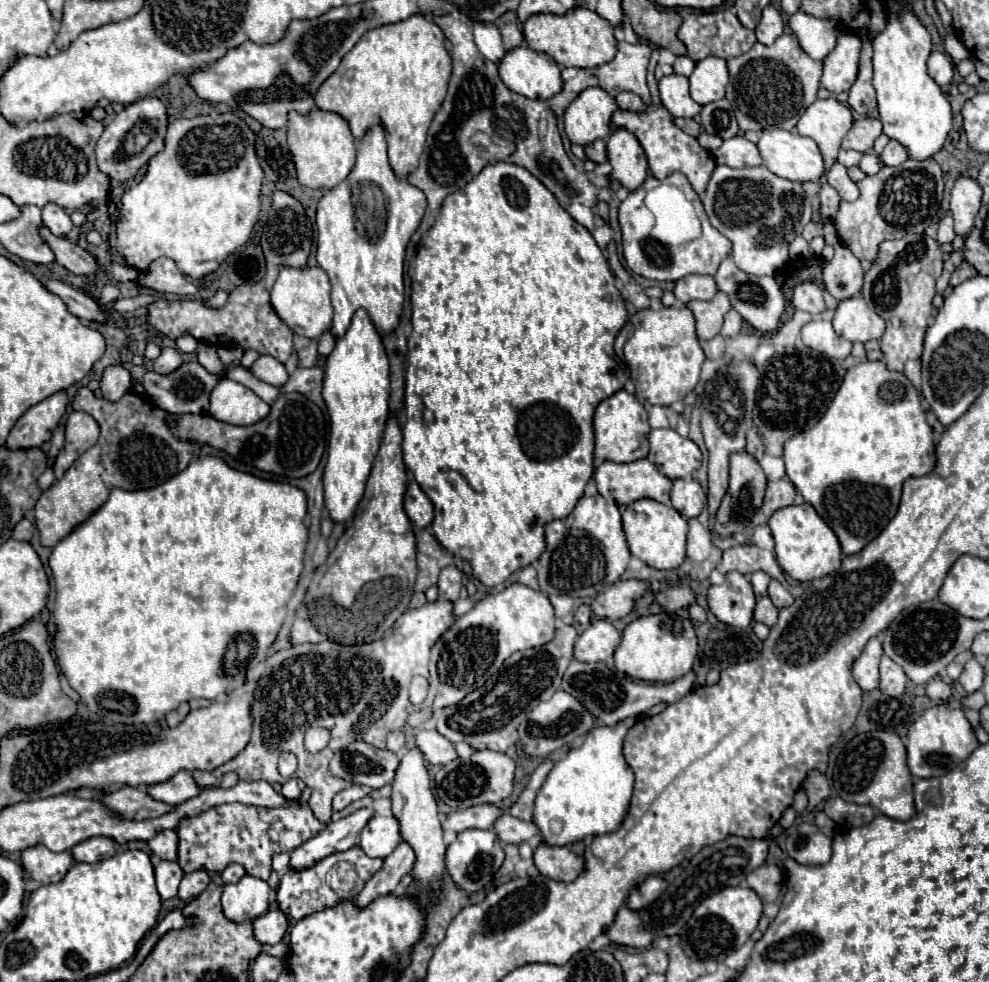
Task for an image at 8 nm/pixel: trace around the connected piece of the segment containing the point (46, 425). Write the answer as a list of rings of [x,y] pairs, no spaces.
[[[60,390],[46,400],[38,402],[36,406],[28,408],[10,430],[6,446],[12,450],[42,446],[52,438],[52,432],[60,424],[68,406],[66,390]]]

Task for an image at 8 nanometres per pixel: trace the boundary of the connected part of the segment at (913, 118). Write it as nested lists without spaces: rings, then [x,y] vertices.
[[[904,4],[900,14],[888,14],[886,30],[874,38],[874,88],[884,134],[898,140],[908,150],[908,156],[918,162],[938,154],[952,130],[950,102],[926,70],[930,50],[930,34]]]

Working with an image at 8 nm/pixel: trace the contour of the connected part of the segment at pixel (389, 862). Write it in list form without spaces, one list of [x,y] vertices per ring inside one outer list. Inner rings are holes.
[[[400,842],[398,848],[384,858],[382,870],[378,870],[364,886],[364,890],[354,900],[356,908],[366,908],[370,902],[374,902],[380,896],[386,896],[396,890],[400,878],[410,872],[414,862],[412,848],[406,842]]]

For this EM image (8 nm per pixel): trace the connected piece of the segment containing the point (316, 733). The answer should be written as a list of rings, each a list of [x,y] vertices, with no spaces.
[[[308,728],[304,736],[304,748],[308,752],[320,752],[330,742],[330,734],[326,728]]]

